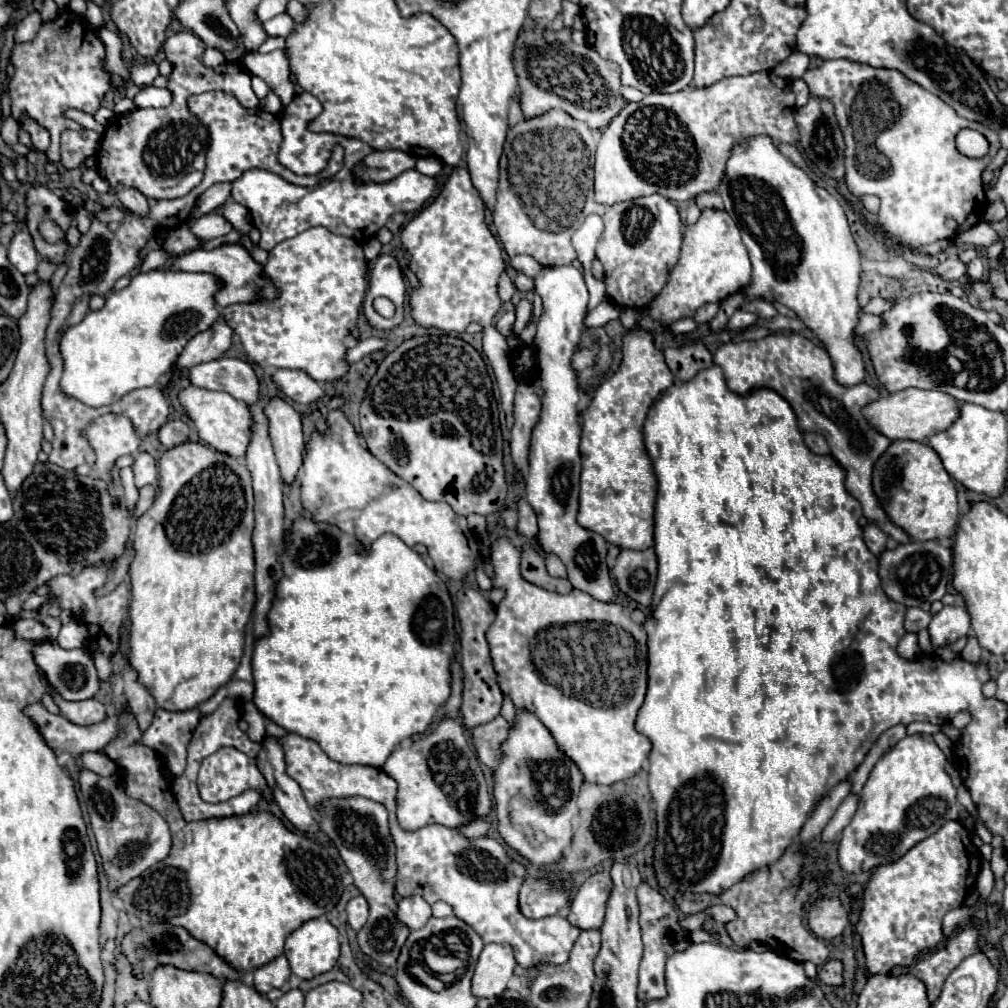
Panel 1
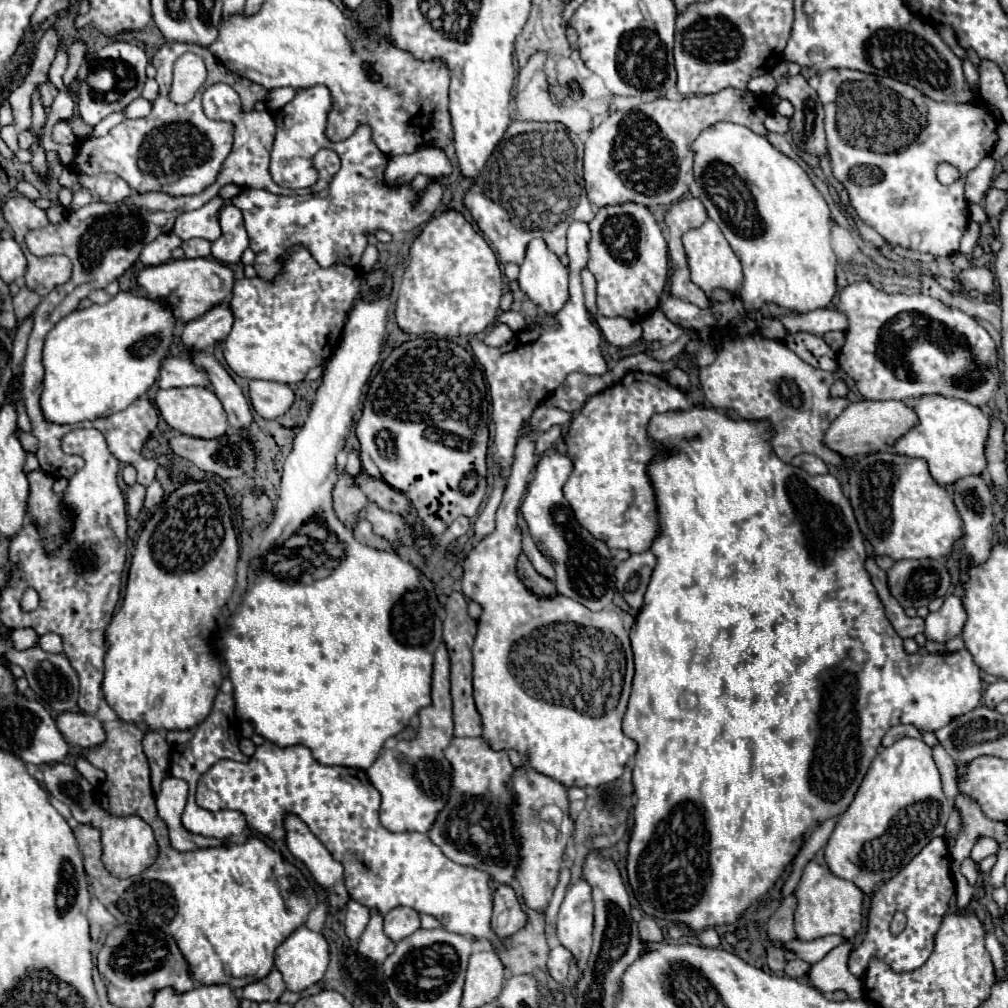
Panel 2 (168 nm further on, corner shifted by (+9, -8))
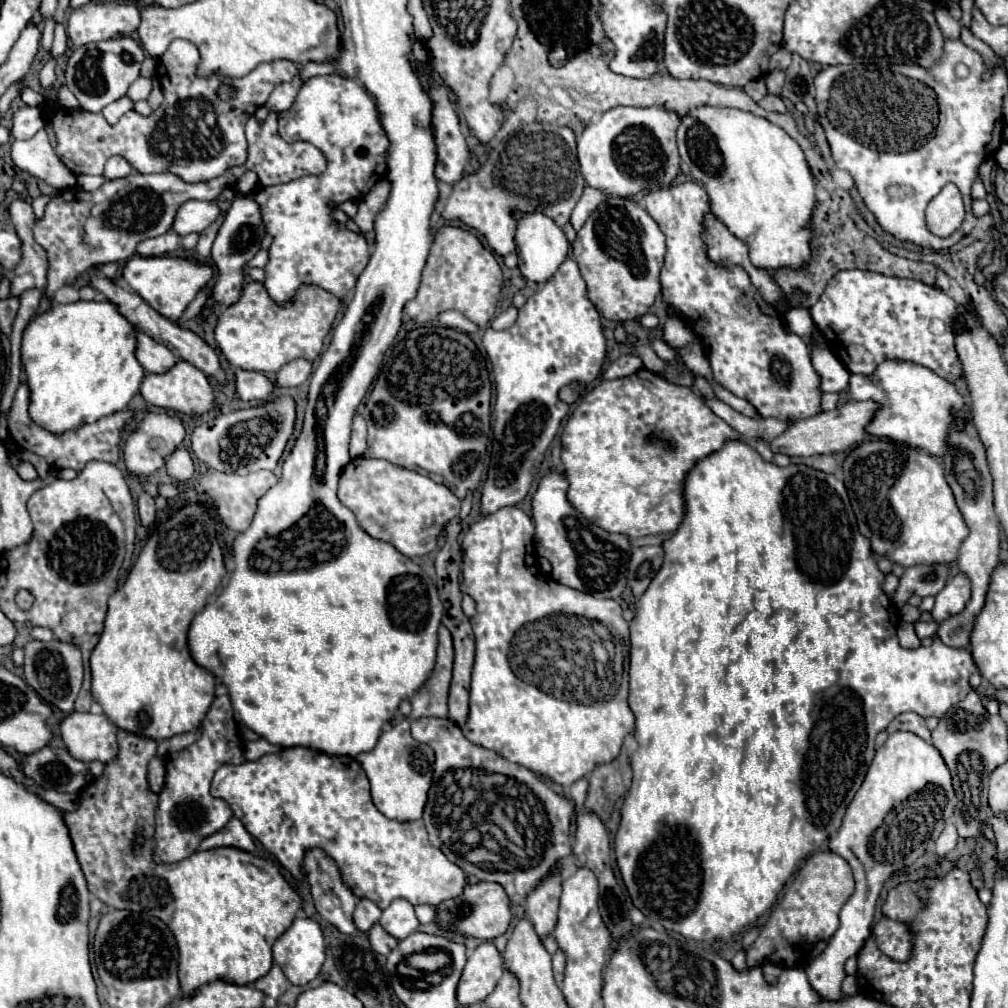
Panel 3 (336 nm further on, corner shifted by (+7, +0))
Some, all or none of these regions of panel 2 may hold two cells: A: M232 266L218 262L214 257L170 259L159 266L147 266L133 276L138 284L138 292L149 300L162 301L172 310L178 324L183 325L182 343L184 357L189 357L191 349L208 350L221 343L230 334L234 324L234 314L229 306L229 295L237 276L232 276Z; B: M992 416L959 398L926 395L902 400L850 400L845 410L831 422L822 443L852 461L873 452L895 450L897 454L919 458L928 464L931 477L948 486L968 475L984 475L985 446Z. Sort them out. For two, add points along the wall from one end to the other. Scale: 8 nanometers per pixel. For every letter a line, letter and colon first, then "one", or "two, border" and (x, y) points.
A: two, border (227, 301), (224, 300), (212, 305), (205, 312), (182, 324)
B: two, border (907, 401), (907, 405), (917, 417), (917, 423), (910, 427), (890, 449)

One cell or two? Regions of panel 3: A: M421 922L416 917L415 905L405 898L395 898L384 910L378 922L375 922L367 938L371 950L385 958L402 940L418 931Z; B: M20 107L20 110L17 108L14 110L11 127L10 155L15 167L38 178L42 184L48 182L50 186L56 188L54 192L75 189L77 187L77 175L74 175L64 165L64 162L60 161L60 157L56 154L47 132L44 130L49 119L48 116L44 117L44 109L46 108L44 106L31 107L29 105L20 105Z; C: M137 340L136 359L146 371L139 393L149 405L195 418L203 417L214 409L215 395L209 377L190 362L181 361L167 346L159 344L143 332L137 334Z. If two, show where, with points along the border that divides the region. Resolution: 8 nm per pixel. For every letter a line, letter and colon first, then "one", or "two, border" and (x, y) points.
A: two, border (379, 921), (388, 932), (398, 941)
B: two, border (43, 129), (39, 129), (26, 139), (12, 140)
C: two, border (180, 361), (164, 373), (146, 373)

